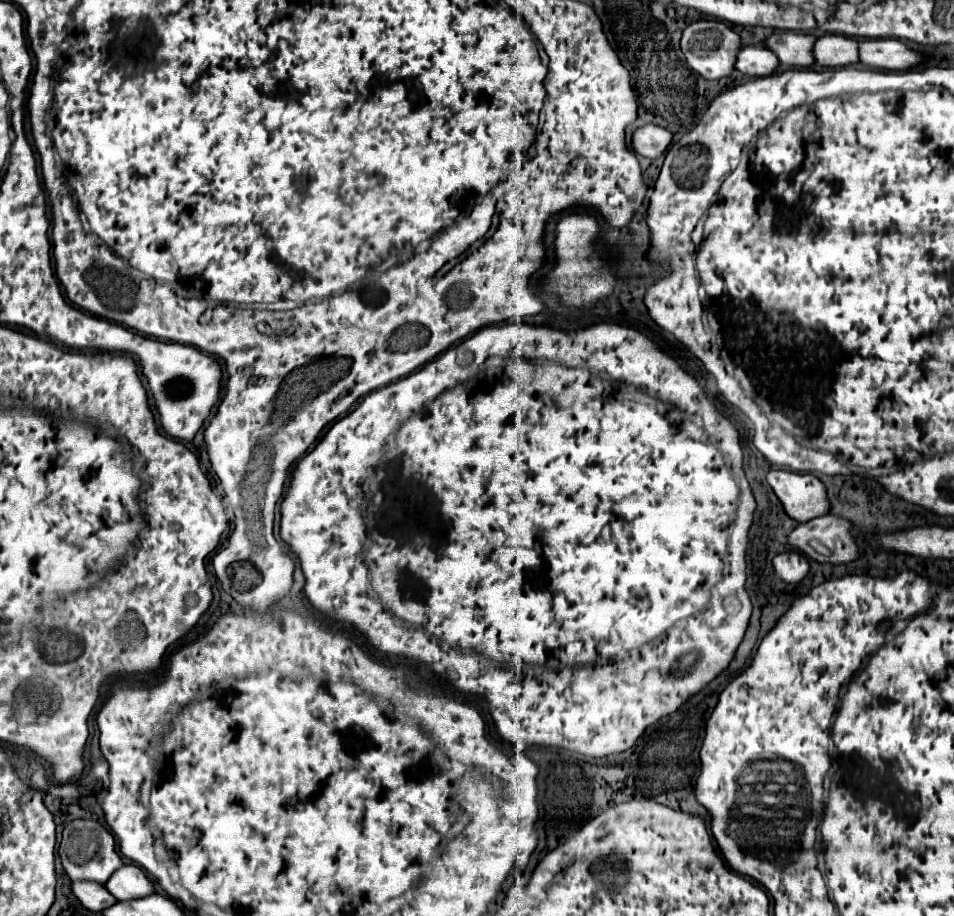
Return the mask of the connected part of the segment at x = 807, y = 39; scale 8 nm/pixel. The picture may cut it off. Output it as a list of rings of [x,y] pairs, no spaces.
[[[772,33],[770,37],[764,39],[764,47],[770,49],[778,61],[786,67],[812,67],[814,57],[812,57],[812,41],[816,41],[814,35],[810,33]]]

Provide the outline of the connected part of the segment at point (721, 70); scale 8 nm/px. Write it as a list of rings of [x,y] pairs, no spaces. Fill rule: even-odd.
[[[702,19],[702,21],[690,23],[682,31],[680,49],[682,49],[684,57],[686,57],[686,63],[694,71],[698,71],[704,79],[722,79],[722,77],[728,77],[732,73],[732,69],[734,69],[736,53],[740,49],[740,37],[722,21]]]

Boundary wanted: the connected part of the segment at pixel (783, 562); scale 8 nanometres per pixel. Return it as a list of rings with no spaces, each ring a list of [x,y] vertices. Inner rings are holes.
[[[786,551],[786,553],[776,555],[772,565],[774,565],[774,573],[784,583],[798,583],[798,581],[802,581],[804,575],[810,569],[808,559],[802,553],[796,553],[796,551]]]

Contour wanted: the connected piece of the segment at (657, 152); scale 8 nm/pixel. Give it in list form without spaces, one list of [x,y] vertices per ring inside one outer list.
[[[648,123],[648,125],[642,125],[634,131],[632,147],[638,155],[656,159],[666,151],[666,147],[670,145],[670,139],[672,139],[670,131],[666,131],[664,127]]]

